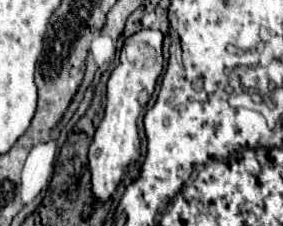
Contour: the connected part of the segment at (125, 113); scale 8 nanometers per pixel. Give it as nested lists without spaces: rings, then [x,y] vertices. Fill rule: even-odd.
[[[141,30],[125,40],[125,46],[119,56],[117,68],[111,72],[107,82],[107,108],[105,116],[95,132],[95,138],[89,146],[89,170],[91,170],[91,192],[97,206],[103,206],[125,178],[125,172],[131,164],[135,164],[141,156],[139,150],[139,132],[137,118],[141,112],[141,104],[149,102],[155,92],[157,78],[163,70],[163,54],[161,54],[163,34],[157,30]]]

